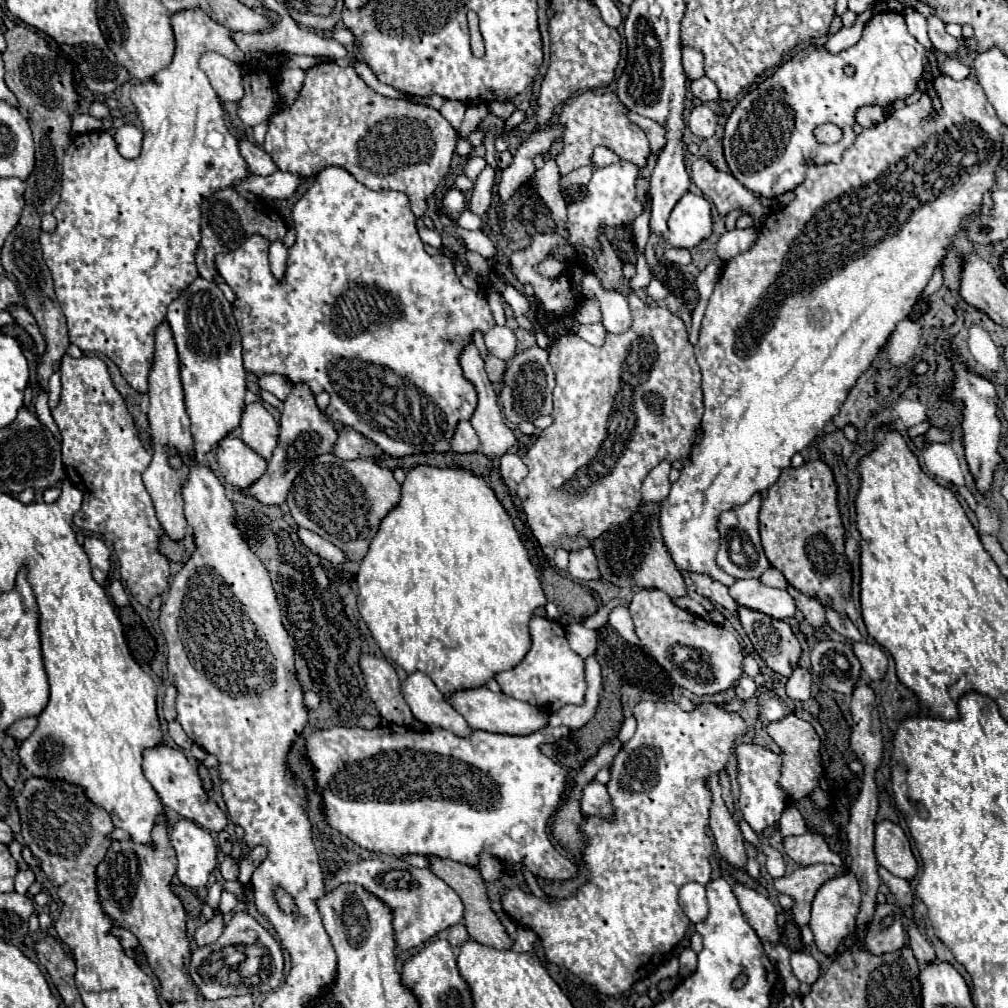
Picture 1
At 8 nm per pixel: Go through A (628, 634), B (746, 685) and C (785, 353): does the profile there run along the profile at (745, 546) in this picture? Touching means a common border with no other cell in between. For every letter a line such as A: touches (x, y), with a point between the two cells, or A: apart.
A: apart
B: apart
C: touches (719, 535)

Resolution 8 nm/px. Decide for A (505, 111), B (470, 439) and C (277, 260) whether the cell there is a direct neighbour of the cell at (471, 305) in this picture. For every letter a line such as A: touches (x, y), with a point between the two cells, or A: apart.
A: apart
B: touches (454, 431)
C: touches (270, 263)

